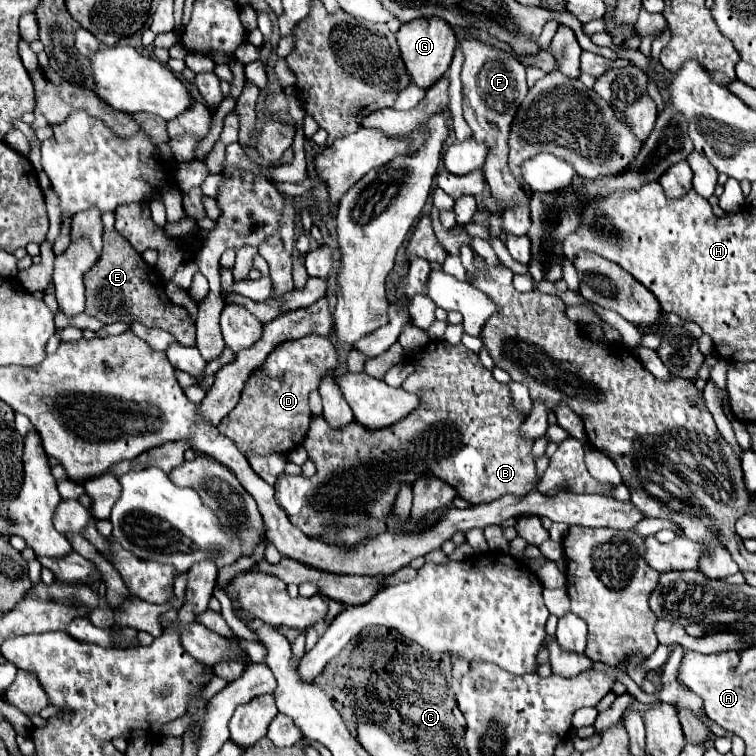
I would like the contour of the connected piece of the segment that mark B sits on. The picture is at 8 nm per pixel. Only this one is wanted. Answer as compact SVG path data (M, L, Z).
M433 340L427 344L427 348L431 350L423 350L415 358L411 358L415 370L403 382L403 390L417 394L421 404L397 424L371 430L363 428L363 424L359 422L351 422L347 428L335 430L325 422L323 416L311 418L303 448L315 462L317 474L311 478L281 474L275 482L275 500L279 502L279 506L283 506L291 522L307 536L325 536L329 530L329 520L349 518L349 510L351 514L363 514L377 524L385 524L385 518L391 514L401 486L411 486L423 474L431 474L447 482L457 490L463 500L471 504L487 504L505 494L523 496L533 488L535 460L531 456L531 442L519 440L517 430L525 418L511 408L509 386L499 384L493 378L491 370L483 368L479 356L467 350L463 344L449 346L443 340Z

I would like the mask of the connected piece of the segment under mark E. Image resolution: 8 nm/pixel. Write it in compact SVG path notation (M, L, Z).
M117 232L103 234L103 254L97 264L85 274L85 290L87 290L87 308L89 316L95 316L103 324L115 322L139 322L147 328L163 328L177 338L183 346L195 346L195 322L189 318L187 310L175 306L163 290L163 280L157 270L141 258L133 250L133 246Z

